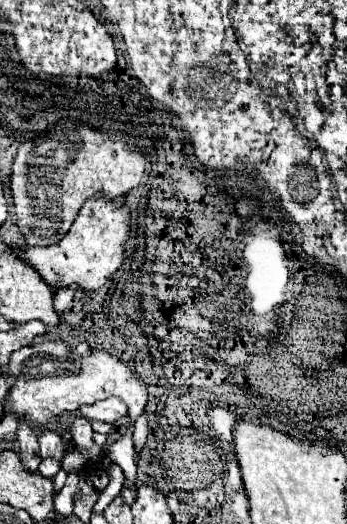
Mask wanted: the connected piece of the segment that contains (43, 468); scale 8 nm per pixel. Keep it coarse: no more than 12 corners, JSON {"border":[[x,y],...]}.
{"border":[[45,459],[39,465],[43,477],[53,477],[61,463],[55,459]]}

